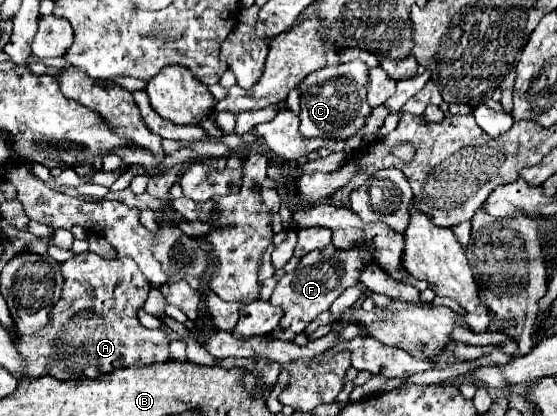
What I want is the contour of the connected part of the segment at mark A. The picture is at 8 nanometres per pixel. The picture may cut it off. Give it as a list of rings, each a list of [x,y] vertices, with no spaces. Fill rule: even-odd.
[[[80,253],[62,263],[64,289],[60,301],[50,309],[50,321],[44,329],[20,337],[18,349],[28,361],[30,377],[52,375],[60,381],[80,377],[100,377],[120,367],[144,367],[168,361],[168,343],[164,331],[146,329],[138,321],[138,309],[144,305],[150,283],[132,259],[102,259],[96,253]]]

